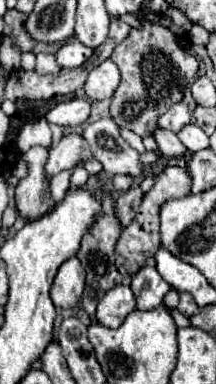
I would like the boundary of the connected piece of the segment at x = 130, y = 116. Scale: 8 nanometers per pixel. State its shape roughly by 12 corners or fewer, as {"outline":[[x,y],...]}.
{"outline":[[142,19],[110,55],[118,127],[148,137],[182,101],[198,59]]}

